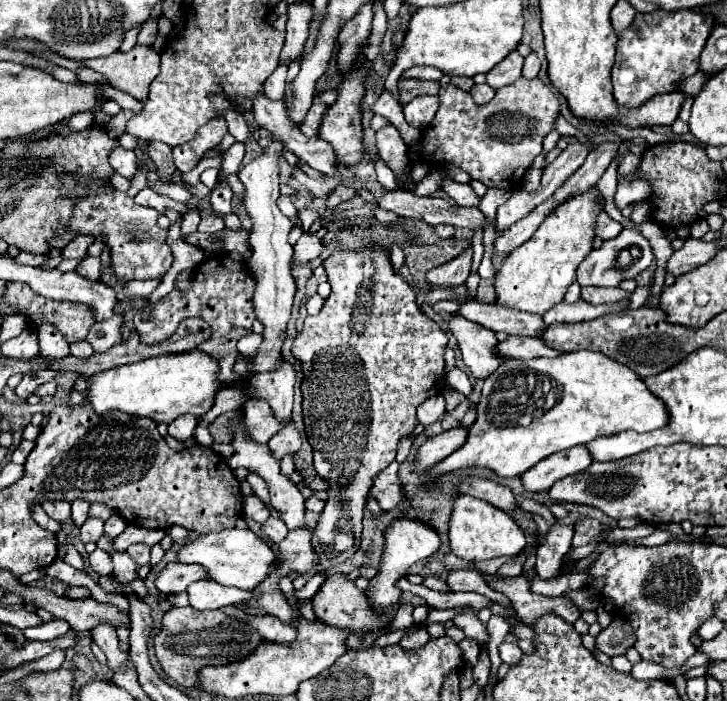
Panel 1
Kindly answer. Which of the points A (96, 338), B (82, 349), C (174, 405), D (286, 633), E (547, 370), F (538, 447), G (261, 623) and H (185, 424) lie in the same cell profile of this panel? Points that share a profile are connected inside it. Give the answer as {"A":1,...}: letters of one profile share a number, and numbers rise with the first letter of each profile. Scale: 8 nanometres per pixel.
{"A":1,"B":2,"C":3,"D":4,"E":5,"F":5,"G":4,"H":6}

